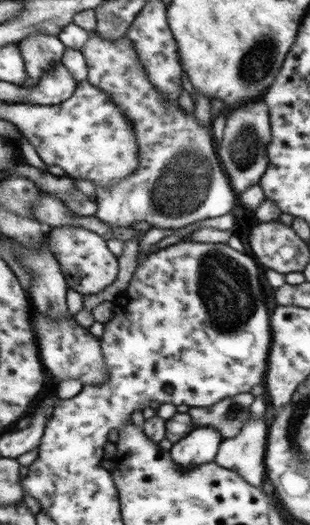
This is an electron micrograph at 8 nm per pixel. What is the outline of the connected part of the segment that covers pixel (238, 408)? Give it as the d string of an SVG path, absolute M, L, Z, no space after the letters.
M247 392L223 399L213 406L203 409L190 407L188 413L189 416L192 416L194 428L211 426L211 428L217 428L217 432L223 436L223 439L227 439L239 434L243 422L250 414L250 406L253 401L254 396Z

